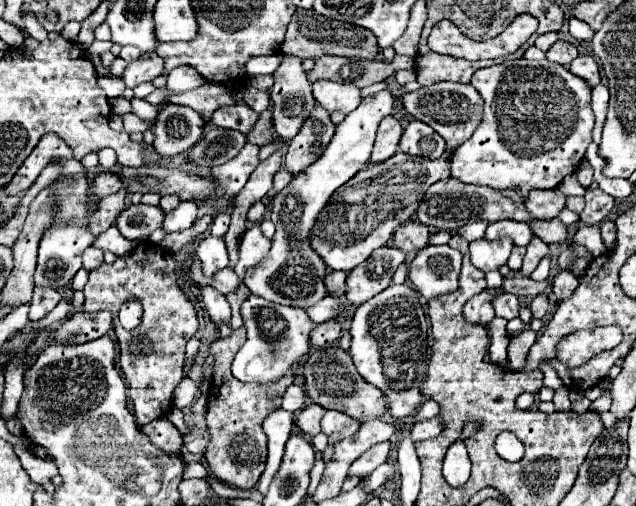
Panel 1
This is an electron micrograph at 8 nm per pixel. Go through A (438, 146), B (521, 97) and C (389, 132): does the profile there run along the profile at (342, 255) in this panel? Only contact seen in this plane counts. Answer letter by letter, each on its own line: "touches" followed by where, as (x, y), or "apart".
A: touches (422, 157)
B: touches (450, 163)
C: touches (384, 160)

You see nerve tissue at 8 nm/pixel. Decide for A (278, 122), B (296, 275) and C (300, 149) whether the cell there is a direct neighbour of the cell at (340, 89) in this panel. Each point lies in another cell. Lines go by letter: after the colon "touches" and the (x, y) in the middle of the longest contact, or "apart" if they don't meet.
A: touches (313, 95)
B: touches (356, 107)
C: touches (324, 108)

